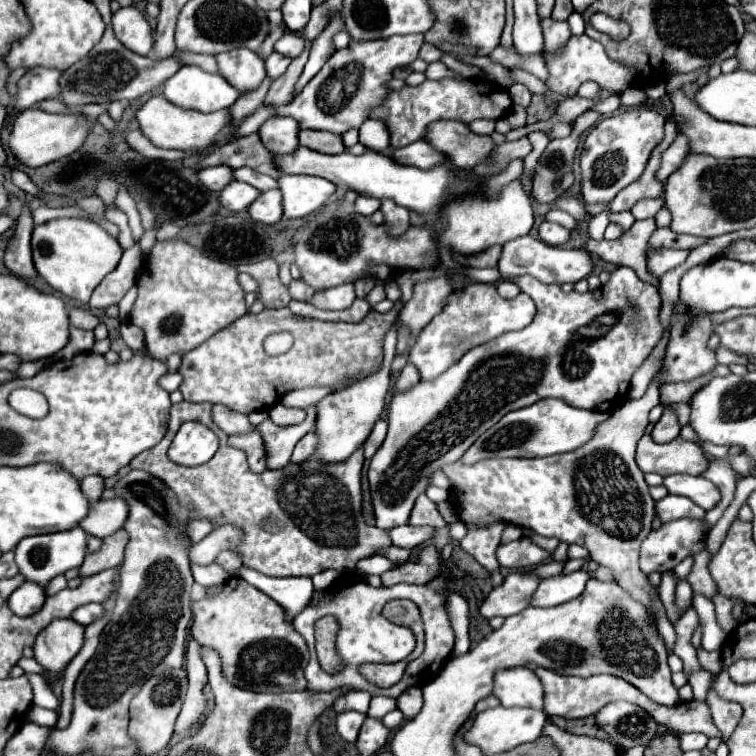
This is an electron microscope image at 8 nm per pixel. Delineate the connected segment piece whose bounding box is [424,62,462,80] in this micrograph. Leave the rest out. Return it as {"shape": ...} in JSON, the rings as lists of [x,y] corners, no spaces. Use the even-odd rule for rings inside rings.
{"shape":[[[432,62],[432,64],[428,64],[428,68],[426,68],[426,78],[432,78],[432,80],[440,80],[440,78],[460,78],[462,77],[454,72],[450,72],[442,62]]]}

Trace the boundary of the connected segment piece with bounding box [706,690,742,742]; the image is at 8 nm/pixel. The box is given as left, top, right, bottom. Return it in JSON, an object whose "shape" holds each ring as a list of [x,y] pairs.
{"shape":[[[714,690],[708,692],[706,702],[712,710],[712,718],[714,718],[716,728],[722,732],[722,742],[726,742],[742,718],[742,708],[734,702],[726,702]]]}

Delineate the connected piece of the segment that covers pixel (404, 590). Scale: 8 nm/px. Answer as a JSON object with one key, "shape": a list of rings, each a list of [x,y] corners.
{"shape":[[[442,576],[434,578],[430,584],[424,584],[424,586],[406,586],[406,584],[398,584],[398,586],[392,586],[392,588],[374,588],[374,596],[382,596],[384,602],[390,602],[390,600],[398,600],[398,598],[408,598],[412,600],[414,604],[418,604],[420,608],[420,614],[422,614],[422,620],[424,620],[424,632],[426,632],[426,648],[422,652],[420,658],[412,660],[408,666],[406,666],[406,672],[402,676],[402,680],[390,688],[376,688],[376,686],[370,686],[370,688],[364,688],[368,692],[372,692],[374,696],[376,694],[384,694],[384,696],[390,696],[390,698],[398,698],[406,688],[410,686],[422,686],[426,684],[428,680],[432,680],[446,664],[448,656],[452,654],[452,648],[454,648],[454,632],[450,628],[450,618],[448,618],[448,612],[446,612],[446,596],[440,594],[438,590],[446,586],[446,580]]]}

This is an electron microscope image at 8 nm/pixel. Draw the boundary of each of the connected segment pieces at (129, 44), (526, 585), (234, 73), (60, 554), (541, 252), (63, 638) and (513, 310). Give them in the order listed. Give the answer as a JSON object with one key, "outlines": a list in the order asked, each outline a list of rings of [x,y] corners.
{"outlines":[[[[134,6],[120,8],[112,14],[112,30],[118,40],[122,40],[122,44],[126,44],[126,48],[130,48],[132,52],[138,52],[140,56],[150,54],[150,24]]],[[[522,572],[508,574],[504,584],[494,588],[488,594],[484,604],[480,606],[480,614],[486,620],[490,620],[494,616],[506,618],[506,616],[522,612],[524,608],[528,608],[530,596],[538,588],[538,582],[540,580],[536,576],[528,576],[528,574],[522,574]]],[[[238,48],[230,52],[220,52],[214,56],[218,62],[220,74],[240,92],[252,92],[256,90],[262,80],[266,78],[264,70],[264,60],[256,54],[250,52],[248,48]]],[[[80,526],[66,532],[28,536],[20,540],[16,546],[16,564],[20,568],[20,574],[26,580],[34,580],[42,586],[46,586],[54,576],[78,568],[84,562],[84,556],[86,556],[86,532]]],[[[530,234],[518,236],[506,244],[502,244],[502,254],[498,262],[498,270],[502,278],[512,278],[512,276],[524,276],[530,274],[544,284],[564,284],[564,282],[578,282],[586,278],[594,268],[594,260],[588,252],[582,250],[566,250],[558,246],[548,246],[546,242],[532,238]]],[[[72,618],[54,620],[50,622],[36,638],[34,642],[34,658],[50,672],[64,672],[68,662],[78,654],[78,650],[84,646],[84,626],[78,624]]],[[[472,282],[466,288],[454,290],[446,298],[442,312],[420,332],[408,360],[420,370],[422,380],[432,380],[450,368],[458,358],[462,358],[470,348],[486,344],[504,332],[526,328],[534,320],[534,314],[536,306],[530,296],[520,294],[514,300],[506,300],[496,292],[494,284]]]]}

